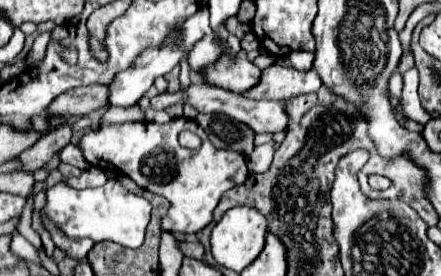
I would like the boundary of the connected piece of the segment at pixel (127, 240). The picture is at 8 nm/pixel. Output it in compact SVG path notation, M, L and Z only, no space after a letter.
M60 182L46 190L46 204L38 210L40 220L50 220L70 240L90 238L94 242L112 240L126 248L138 248L144 242L144 232L150 222L150 202L126 188L86 188L74 190Z

